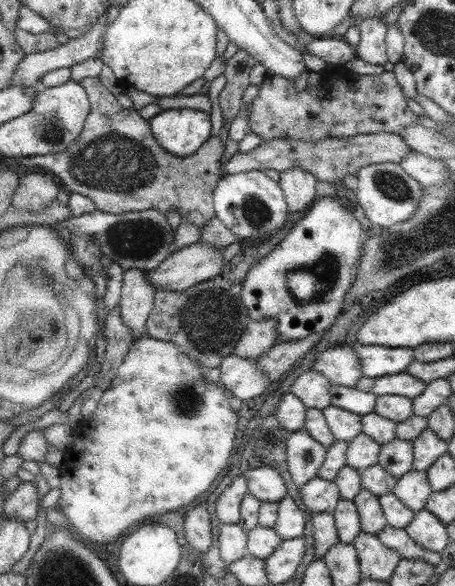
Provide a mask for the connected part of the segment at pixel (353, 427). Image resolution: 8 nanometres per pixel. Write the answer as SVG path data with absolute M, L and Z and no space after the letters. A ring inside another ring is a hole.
M329 404L320 409L334 441L351 441L362 431L361 415Z

